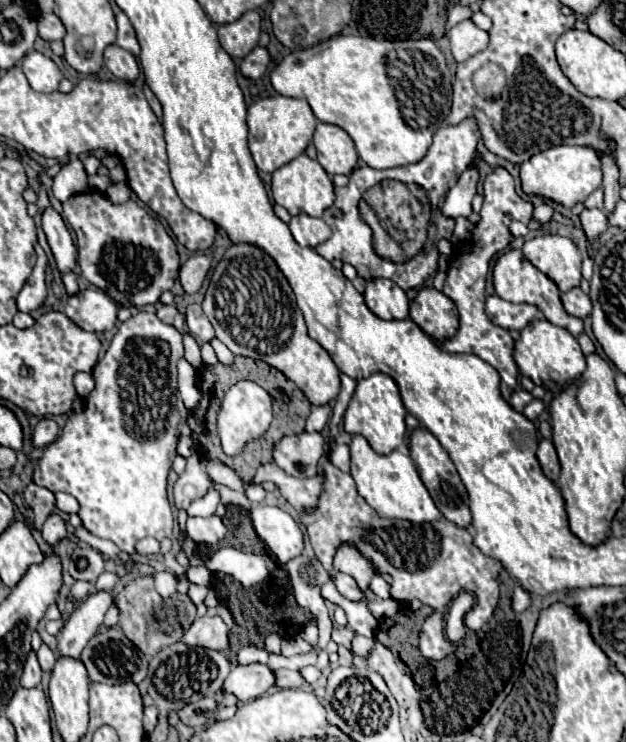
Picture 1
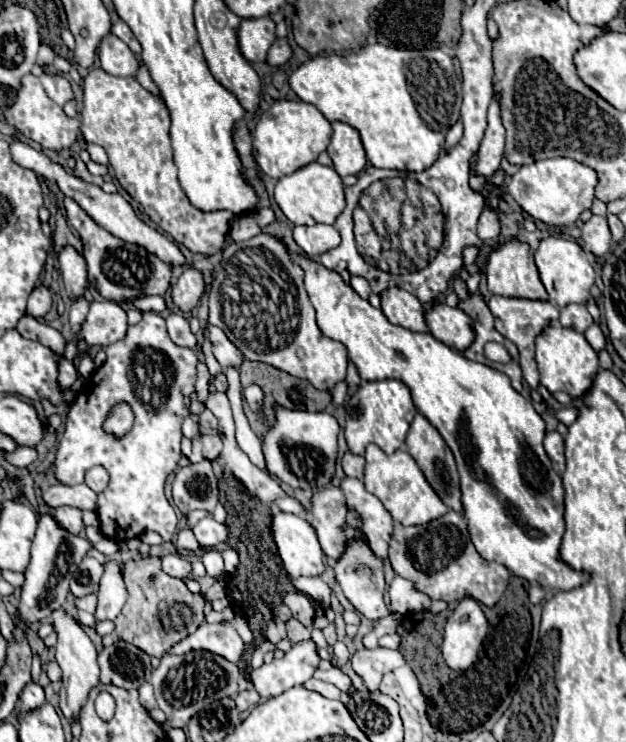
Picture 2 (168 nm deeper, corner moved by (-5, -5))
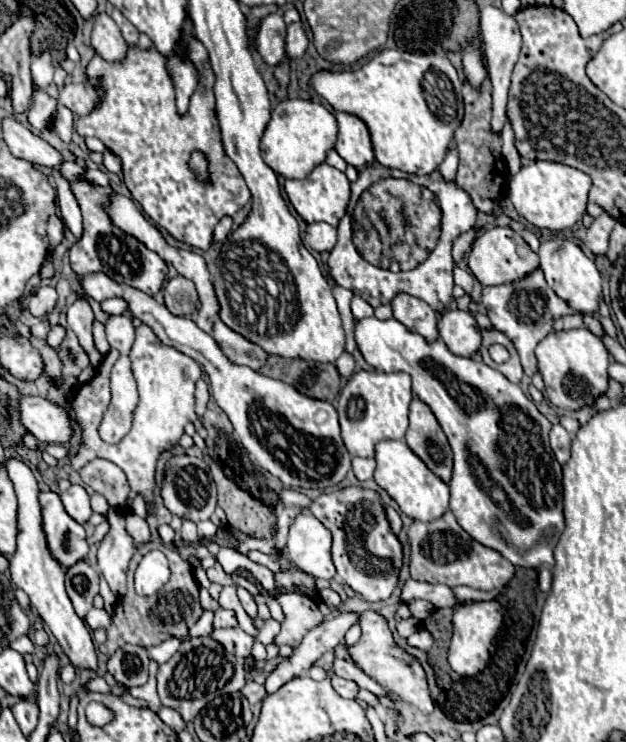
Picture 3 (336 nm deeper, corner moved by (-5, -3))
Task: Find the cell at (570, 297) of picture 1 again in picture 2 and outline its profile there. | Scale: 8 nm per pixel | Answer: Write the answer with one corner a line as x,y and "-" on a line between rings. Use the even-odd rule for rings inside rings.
574,303
574,305
566,305
560,309
560,325
562,327
570,327
578,333
584,333
592,323
594,321
592,321
592,317
584,305

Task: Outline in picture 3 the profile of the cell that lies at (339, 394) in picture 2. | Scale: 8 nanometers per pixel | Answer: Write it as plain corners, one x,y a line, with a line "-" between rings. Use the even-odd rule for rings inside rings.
344,351
344,353
338,357
338,361
336,361
336,369
338,369
338,373
340,373
342,377
350,377
350,375
352,375
352,369
354,369
354,359
352,359
352,355

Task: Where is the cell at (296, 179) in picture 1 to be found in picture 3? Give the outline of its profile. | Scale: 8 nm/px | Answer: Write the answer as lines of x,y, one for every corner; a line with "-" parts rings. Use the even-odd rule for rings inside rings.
320,163
312,169
312,173
308,173
304,179
286,179
284,181
284,191
290,199
290,203
294,205
296,213
306,221
306,223
314,223
314,221
326,221
330,225
338,225
338,221
342,219
342,215
346,213
346,205
350,201
350,181
346,179
346,175
334,167
330,167
328,163

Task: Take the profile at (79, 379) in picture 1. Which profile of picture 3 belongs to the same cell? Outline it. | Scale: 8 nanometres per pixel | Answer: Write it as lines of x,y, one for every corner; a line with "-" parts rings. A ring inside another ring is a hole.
54,325
54,327
48,331
46,341
48,341
48,345
50,345
52,349
58,349
60,343
62,343
62,339
64,339
64,335
66,335
66,329
60,327
60,325

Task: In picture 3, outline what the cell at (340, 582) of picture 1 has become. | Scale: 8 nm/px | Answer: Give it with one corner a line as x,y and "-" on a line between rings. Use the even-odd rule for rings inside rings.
346,487
334,493
322,493
308,505
308,511
332,533
332,559
338,577
366,601
386,601
398,583
398,567
402,567
402,545
388,527
380,497
370,489

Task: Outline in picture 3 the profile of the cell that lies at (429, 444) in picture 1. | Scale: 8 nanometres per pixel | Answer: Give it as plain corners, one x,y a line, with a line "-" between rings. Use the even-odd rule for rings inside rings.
414,397
410,403
410,427
406,431
406,443
436,477
450,483
452,449
434,413
418,397

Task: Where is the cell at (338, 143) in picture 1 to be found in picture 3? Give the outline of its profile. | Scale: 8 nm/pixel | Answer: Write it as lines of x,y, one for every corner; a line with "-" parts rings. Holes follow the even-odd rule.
336,113
336,121
338,121
338,141
336,141
338,155
356,169
362,169
368,163
372,163
374,151
366,125
358,117
346,113

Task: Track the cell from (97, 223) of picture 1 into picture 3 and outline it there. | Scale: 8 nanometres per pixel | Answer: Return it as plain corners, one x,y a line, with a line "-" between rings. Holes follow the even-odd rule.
72,183
72,193
82,209
82,219
84,219
84,233
82,237
70,247
70,265
76,273
82,275
92,275
92,273
104,273
116,283
130,285
146,295
156,295
162,287
164,281
168,279
168,267
166,263
150,251
146,245
142,245
138,239
132,235
126,235
118,231
108,219
104,211
104,203
112,189
104,189
92,183

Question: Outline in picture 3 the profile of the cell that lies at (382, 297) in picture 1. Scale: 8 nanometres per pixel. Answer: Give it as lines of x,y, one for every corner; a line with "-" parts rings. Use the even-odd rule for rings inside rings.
398,293
392,299
390,305
392,305
396,321
400,321
402,325
406,325
414,333
420,333
428,341
436,341
438,339
438,329
436,329
438,315
422,299
412,297
408,293

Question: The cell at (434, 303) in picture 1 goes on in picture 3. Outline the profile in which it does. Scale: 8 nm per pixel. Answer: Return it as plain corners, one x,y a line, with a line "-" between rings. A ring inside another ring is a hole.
448,309
438,319
438,333
446,347
460,357
470,357
480,347
480,329
476,319
468,311

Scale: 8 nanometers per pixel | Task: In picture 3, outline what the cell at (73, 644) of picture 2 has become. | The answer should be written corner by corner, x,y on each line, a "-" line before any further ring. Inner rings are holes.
10,459
8,465
8,477
14,483
16,497
18,497
18,549
10,557
10,575
12,583
20,587
36,607
38,615
42,617
44,625
50,629
50,633
56,637
58,645
62,647
62,653
70,659
70,663
76,669
86,669
86,671
96,671
98,669
98,659
96,659
96,649
92,643
92,635
88,625
76,615
72,601
66,595
64,589
64,571
58,567
58,561
50,555
46,547
46,539
42,535
42,515
40,515
40,505
38,505
38,483
32,475
32,471
20,461
20,459

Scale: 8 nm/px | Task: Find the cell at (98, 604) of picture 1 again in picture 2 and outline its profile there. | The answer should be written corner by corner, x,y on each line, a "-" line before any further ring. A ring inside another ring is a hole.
118,561
104,563
104,575
100,579
98,611
96,611
96,619
100,619
100,621
102,619
116,619
128,599
120,567
122,565

